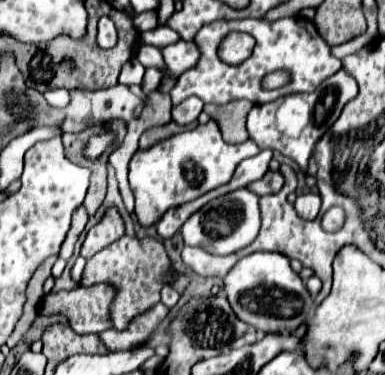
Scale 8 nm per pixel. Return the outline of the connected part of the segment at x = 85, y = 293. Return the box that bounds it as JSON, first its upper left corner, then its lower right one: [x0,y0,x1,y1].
[39,284,115,334]

